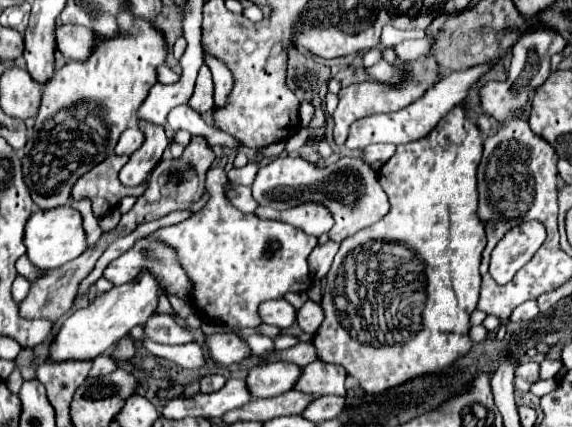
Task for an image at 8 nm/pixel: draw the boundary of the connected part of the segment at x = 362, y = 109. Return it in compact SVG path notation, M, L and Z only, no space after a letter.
M385 48L382 54L384 60L390 61L393 65L402 65L402 69L422 69L422 85L418 85L418 81L410 81L410 85L404 85L402 89L394 89L394 87L388 87L388 85L380 85L380 83L358 83L358 85L342 87L340 89L340 103L338 103L336 111L332 113L332 119L334 119L332 135L334 135L334 143L336 145L344 145L344 141L348 137L348 129L350 129L350 125L354 121L358 121L358 119L362 119L366 115L374 115L374 113L398 111L398 109L402 109L406 105L410 105L412 101L420 99L426 93L426 89L430 87L430 81L434 81L434 73L438 71L438 65L436 65L436 61L430 55L420 57L414 63L402 63L402 61L398 61L394 48Z

